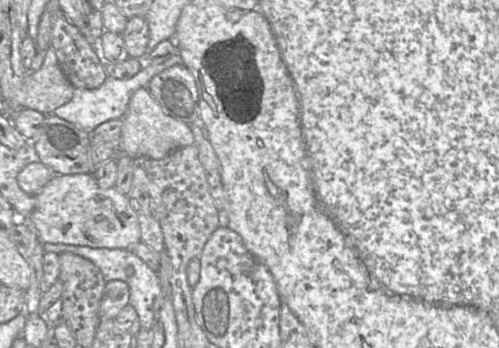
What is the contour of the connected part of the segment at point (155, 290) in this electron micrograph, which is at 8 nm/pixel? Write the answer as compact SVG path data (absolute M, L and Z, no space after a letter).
M43 243L45 252L61 254L70 252L92 261L102 272L106 282L122 280L129 286L129 304L136 310L140 319L140 329L149 330L155 323L153 304L155 299L162 294L158 273L136 256L131 249L120 248L92 248L86 246Z

